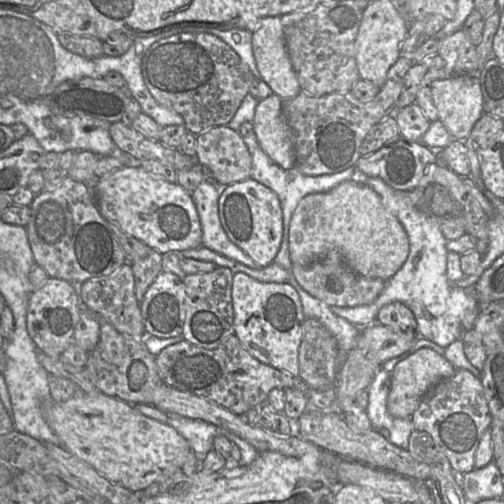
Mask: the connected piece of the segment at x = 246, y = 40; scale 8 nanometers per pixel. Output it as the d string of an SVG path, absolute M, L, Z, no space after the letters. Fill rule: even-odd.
M204 28L208 34L214 35L228 44L246 64L255 78L261 78L256 66L252 48L252 32L245 29L219 30Z

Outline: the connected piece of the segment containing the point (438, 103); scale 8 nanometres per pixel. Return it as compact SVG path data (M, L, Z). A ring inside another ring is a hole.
M452 76L431 83L438 121L455 140L463 141L484 114L483 95L477 78Z

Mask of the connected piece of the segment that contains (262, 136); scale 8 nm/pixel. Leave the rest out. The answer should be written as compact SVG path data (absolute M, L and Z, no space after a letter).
M275 94L260 100L252 124L257 142L268 158L282 169L294 168L294 143L283 115L283 100Z

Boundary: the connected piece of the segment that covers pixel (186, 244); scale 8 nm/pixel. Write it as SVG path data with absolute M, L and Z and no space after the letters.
M141 167L114 171L93 187L102 216L124 233L161 254L194 249L202 245L202 229L191 194L177 183L170 183Z

